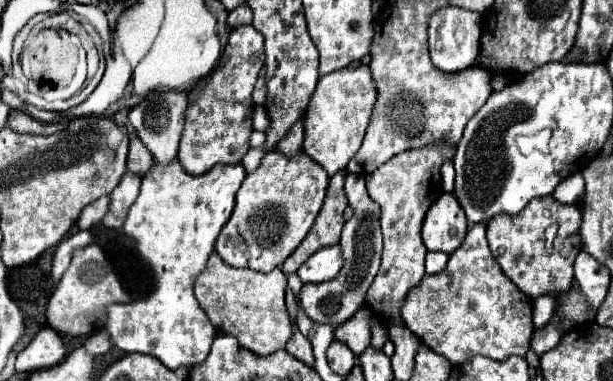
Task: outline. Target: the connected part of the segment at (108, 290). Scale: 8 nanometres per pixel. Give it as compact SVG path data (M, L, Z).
M89 244L85 248L73 250L73 258L69 268L65 270L63 278L59 280L55 292L49 298L45 316L47 324L69 336L87 336L103 328L105 324L105 308L113 302L129 302L130 295L123 290L121 282L117 280L113 266L107 262L103 250L97 244Z

